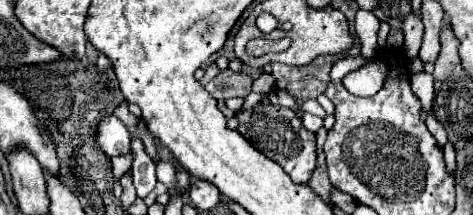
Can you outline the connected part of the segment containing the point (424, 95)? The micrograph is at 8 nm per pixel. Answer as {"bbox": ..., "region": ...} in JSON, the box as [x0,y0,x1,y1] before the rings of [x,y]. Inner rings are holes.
{"bbox":[412,73,434,119],"region":[[[416,73],[416,77],[412,79],[412,91],[422,101],[422,117],[424,119],[432,107],[432,101],[434,101],[434,87],[432,85],[434,85],[434,79],[428,73]]]}

